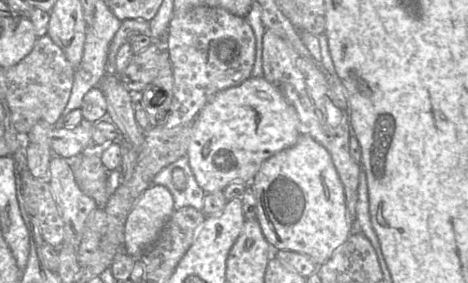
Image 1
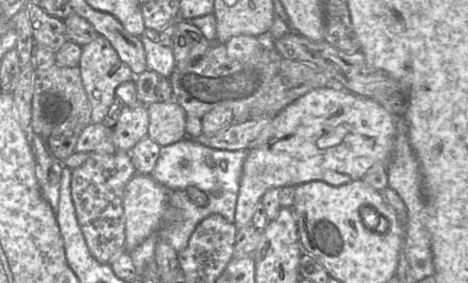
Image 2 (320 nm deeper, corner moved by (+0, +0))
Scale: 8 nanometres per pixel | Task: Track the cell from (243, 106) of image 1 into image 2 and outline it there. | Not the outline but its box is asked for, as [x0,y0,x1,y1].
[234,87,404,230]

